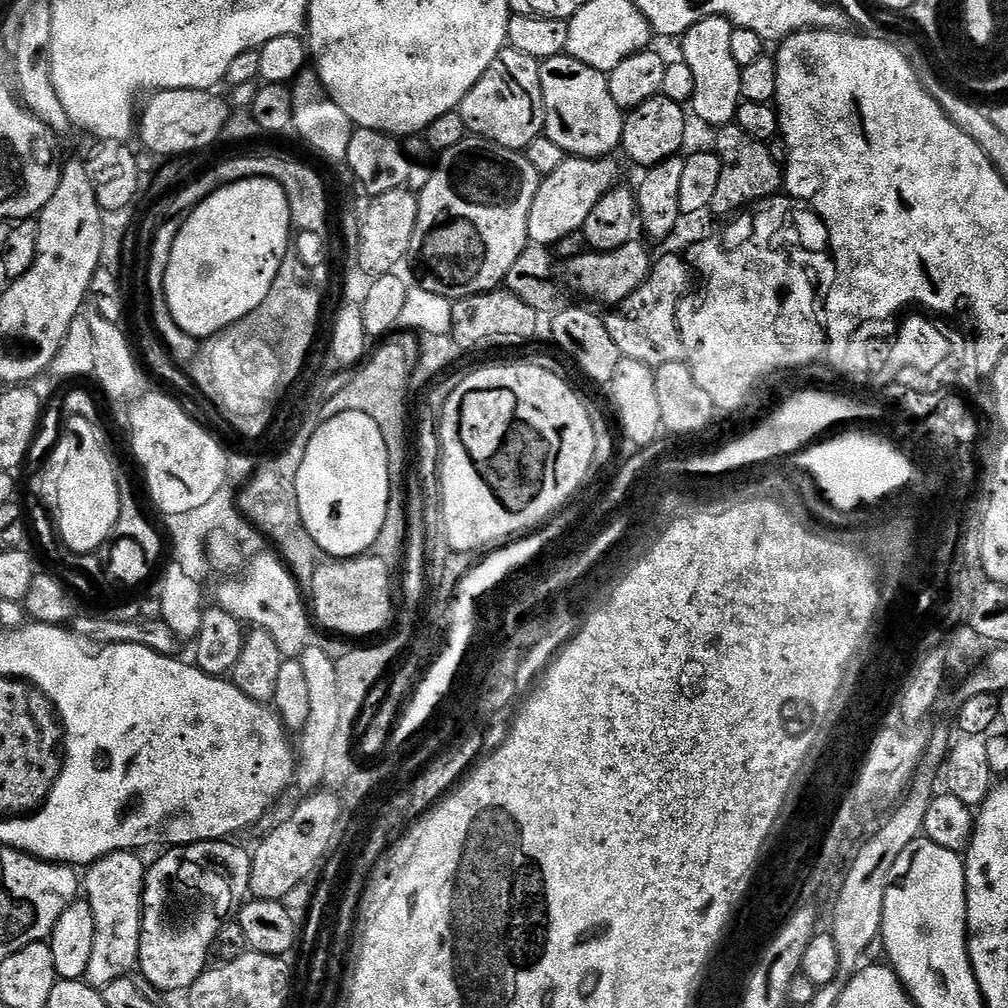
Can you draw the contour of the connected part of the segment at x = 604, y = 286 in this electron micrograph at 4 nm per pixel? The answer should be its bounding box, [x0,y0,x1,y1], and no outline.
[507,243,653,314]

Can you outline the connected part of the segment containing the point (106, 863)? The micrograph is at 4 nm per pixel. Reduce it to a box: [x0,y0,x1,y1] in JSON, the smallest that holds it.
[82,851,145,990]

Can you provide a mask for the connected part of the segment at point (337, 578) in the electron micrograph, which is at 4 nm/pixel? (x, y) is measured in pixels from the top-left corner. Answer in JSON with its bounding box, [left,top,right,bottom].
[310,554,393,636]

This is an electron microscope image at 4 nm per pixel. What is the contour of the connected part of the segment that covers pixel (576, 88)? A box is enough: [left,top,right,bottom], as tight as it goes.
[540,55,625,160]

